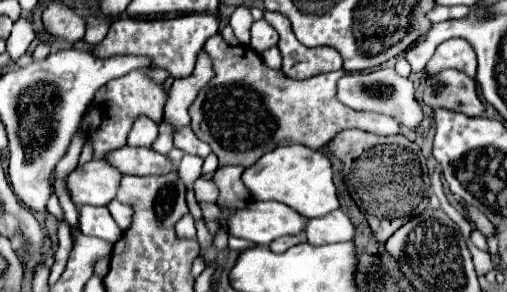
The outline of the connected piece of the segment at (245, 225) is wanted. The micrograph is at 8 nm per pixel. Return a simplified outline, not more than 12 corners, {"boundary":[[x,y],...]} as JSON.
{"boundary":[[278,201],[230,213],[228,235],[270,245],[304,233],[306,219]]}

